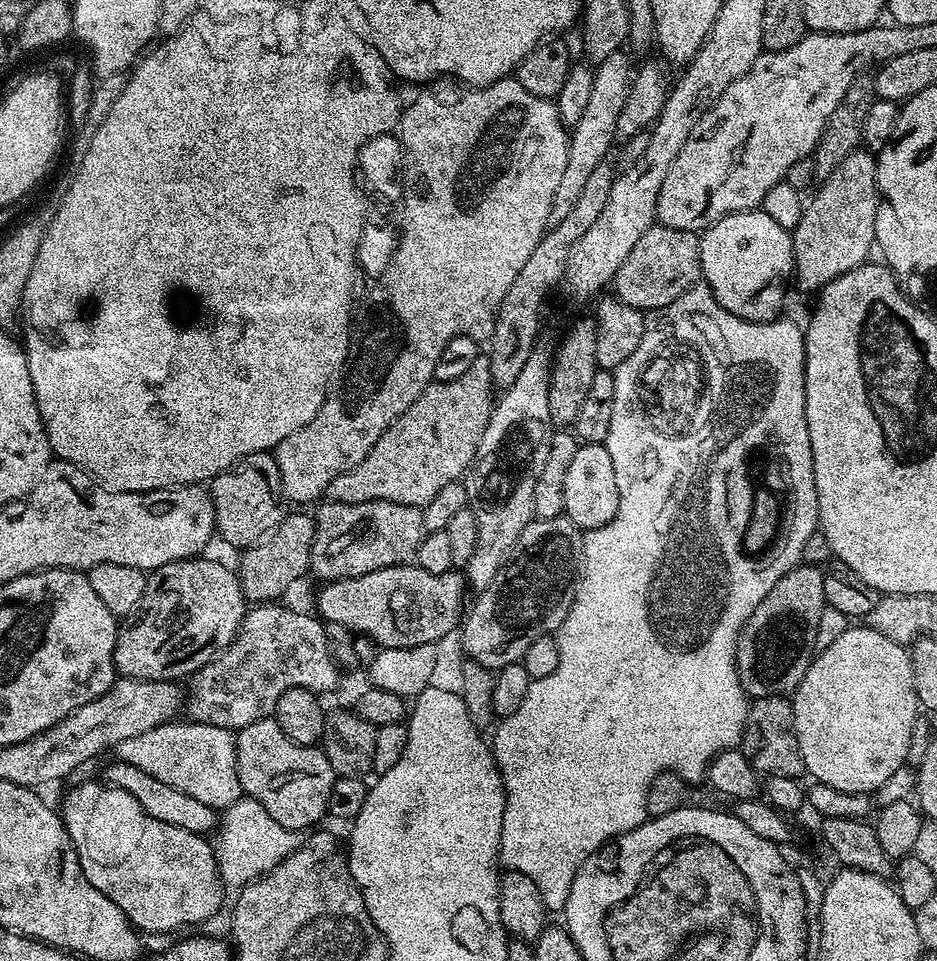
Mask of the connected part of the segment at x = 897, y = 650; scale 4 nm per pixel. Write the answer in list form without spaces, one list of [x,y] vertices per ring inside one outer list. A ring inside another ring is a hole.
[[[867,626],[848,627],[842,638],[815,653],[790,701],[804,770],[815,783],[834,786],[834,790],[872,794],[894,770],[905,767],[910,734],[918,718],[912,657],[905,645],[890,642],[886,634]]]

